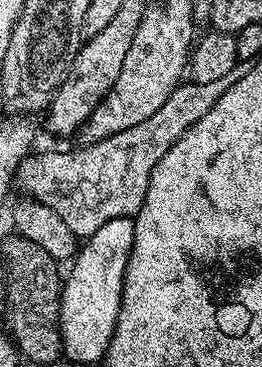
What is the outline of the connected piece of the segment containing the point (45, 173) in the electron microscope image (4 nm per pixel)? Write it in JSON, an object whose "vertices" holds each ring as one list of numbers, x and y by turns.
{"vertices":[[239,66,228,70,224,78,216,78,216,82,204,82,196,84,193,82,183,82,172,90,168,102,152,114,152,118,147,118,144,122,132,126,132,130,120,130,120,134,112,134,112,138,104,138,95,144,75,147,75,152,42,152,27,156,19,165,16,175,16,184,23,188,25,195,32,200,38,200,48,210,56,210,60,218,68,225,68,230,72,230,78,238,85,238,96,234,104,222,112,222,112,218,131,218,138,215,140,206,144,202,144,194,148,190,148,182,152,178,152,170,156,170,156,162,168,154,168,150,177,142,179,138,216,102,220,99,220,94,228,90,229,86,234,86,244,78,246,68]]}

